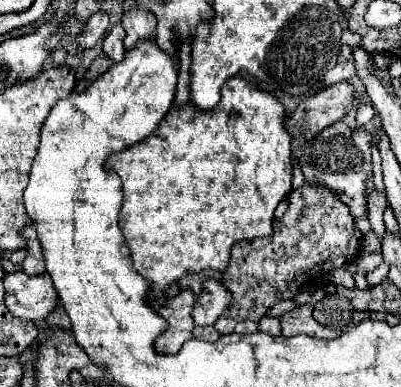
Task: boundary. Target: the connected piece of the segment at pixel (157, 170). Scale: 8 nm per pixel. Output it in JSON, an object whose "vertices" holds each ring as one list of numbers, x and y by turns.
{"vertices":[[231,77,227,79,227,83,221,87,221,101,215,109,199,109,193,103,185,103,185,105,171,105,171,109,167,111,167,115,163,117,159,129,149,135,147,139,143,139,141,143,135,143,115,155,111,155,111,159,107,161,107,167,113,169,123,183,123,209,119,213,119,227,127,239,127,245,131,249,131,259,133,259,133,267,135,271,139,271,139,275,143,275,147,281,153,283,153,291,149,293,151,299,155,299,169,283,183,279,187,273,199,273,205,269,211,271,219,271,223,273,229,267,229,253,231,253,231,245,241,241,241,239,257,239,257,237,269,237,273,231,273,211,275,207,287,197,287,193,291,191,291,133,285,127,285,107,283,103,267,91,257,89,255,85,251,85,249,81,245,81,243,77]]}

